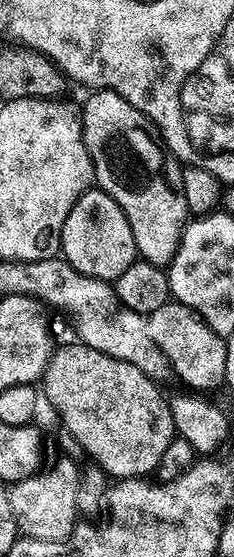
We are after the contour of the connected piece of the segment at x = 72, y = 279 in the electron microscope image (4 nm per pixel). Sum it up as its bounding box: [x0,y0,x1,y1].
[26,256,164,370]

